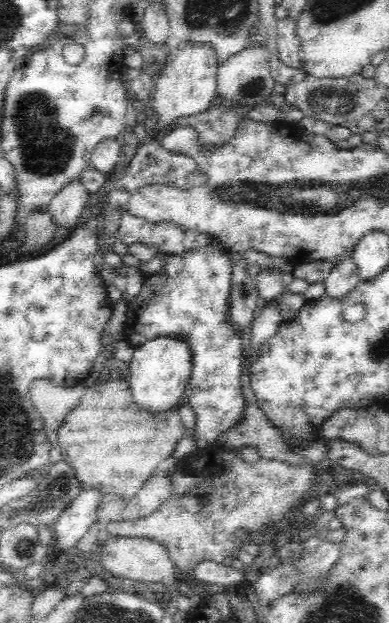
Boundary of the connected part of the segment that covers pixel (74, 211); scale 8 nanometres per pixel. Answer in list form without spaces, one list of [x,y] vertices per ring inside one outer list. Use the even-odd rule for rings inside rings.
[[[76,179],[66,184],[44,209],[57,230],[75,228],[88,200],[88,194]]]

